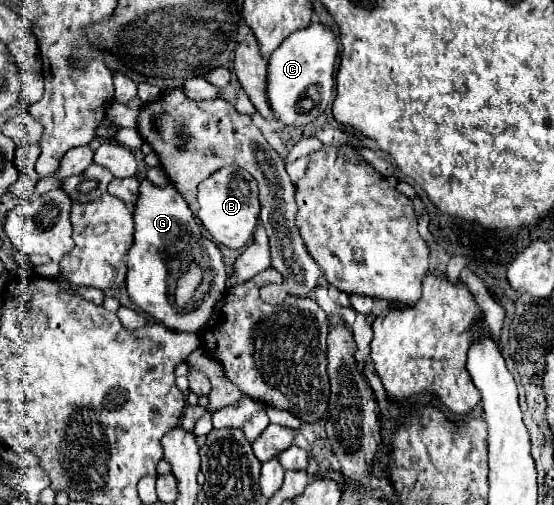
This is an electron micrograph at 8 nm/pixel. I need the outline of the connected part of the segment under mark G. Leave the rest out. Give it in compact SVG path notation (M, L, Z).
M142 180L140 196L134 210L134 224L136 232L134 244L128 250L128 274L126 274L126 288L130 300L170 330L200 332L208 324L216 304L224 296L224 282L228 278L228 272L220 248L202 234L202 226L198 224L194 212L190 210L186 200L182 200L180 192L172 184L156 186L150 184L150 180Z

